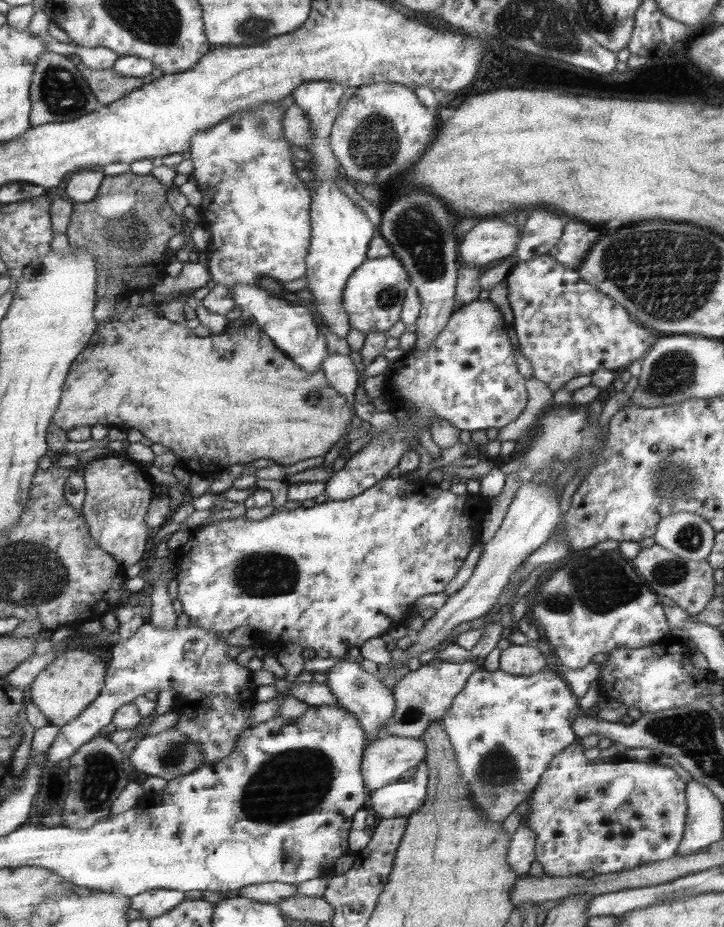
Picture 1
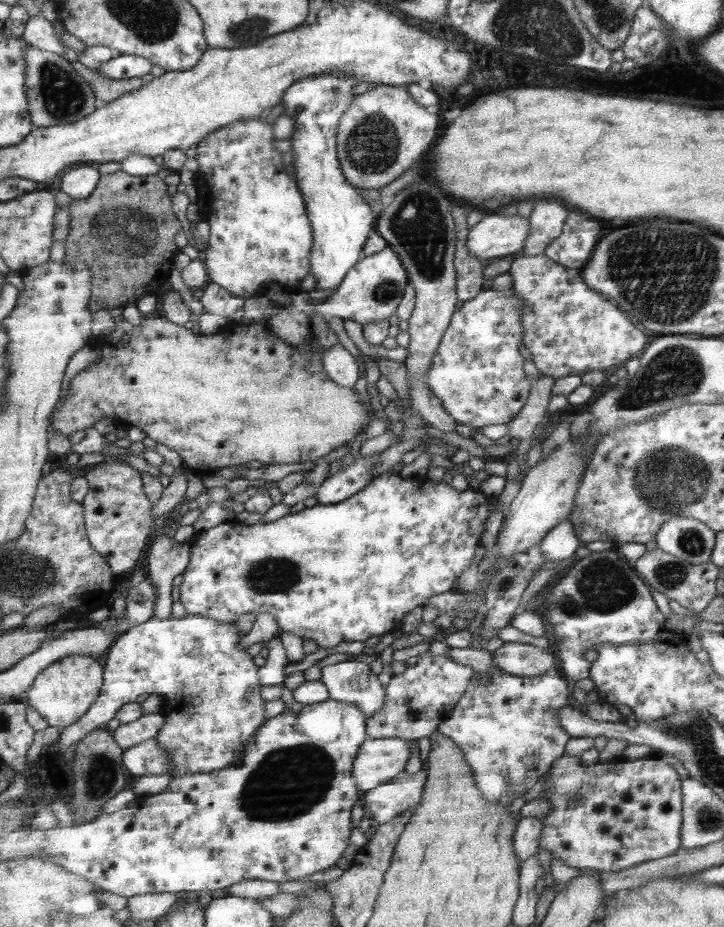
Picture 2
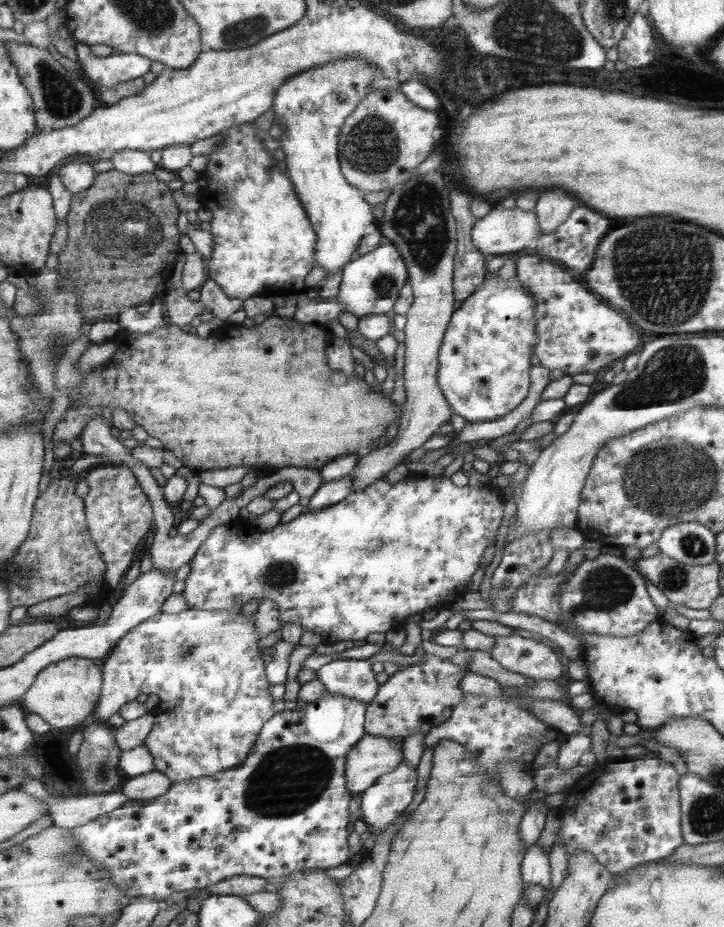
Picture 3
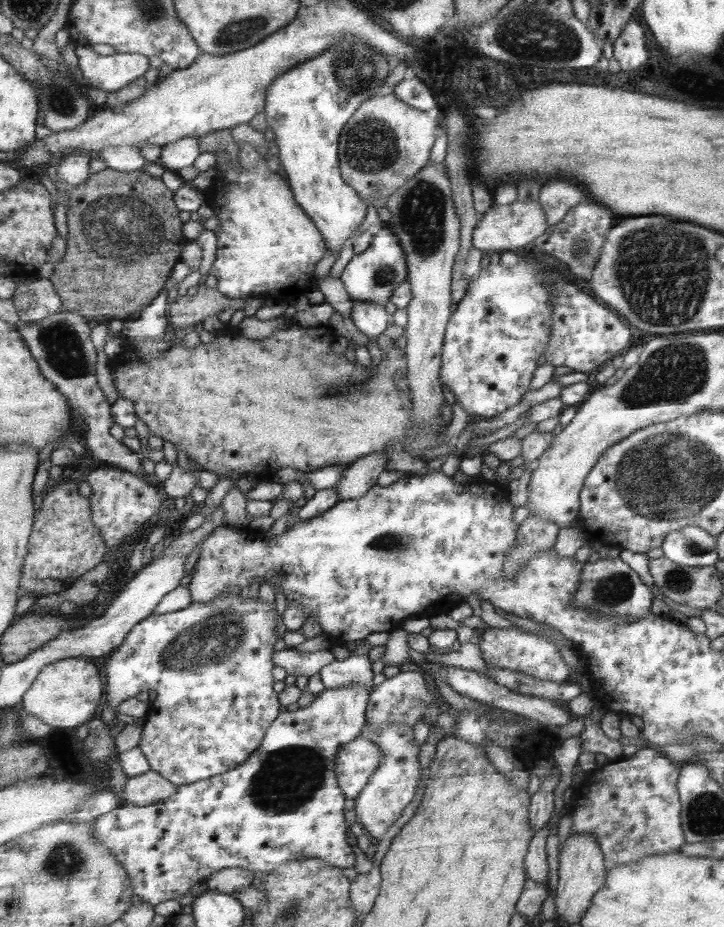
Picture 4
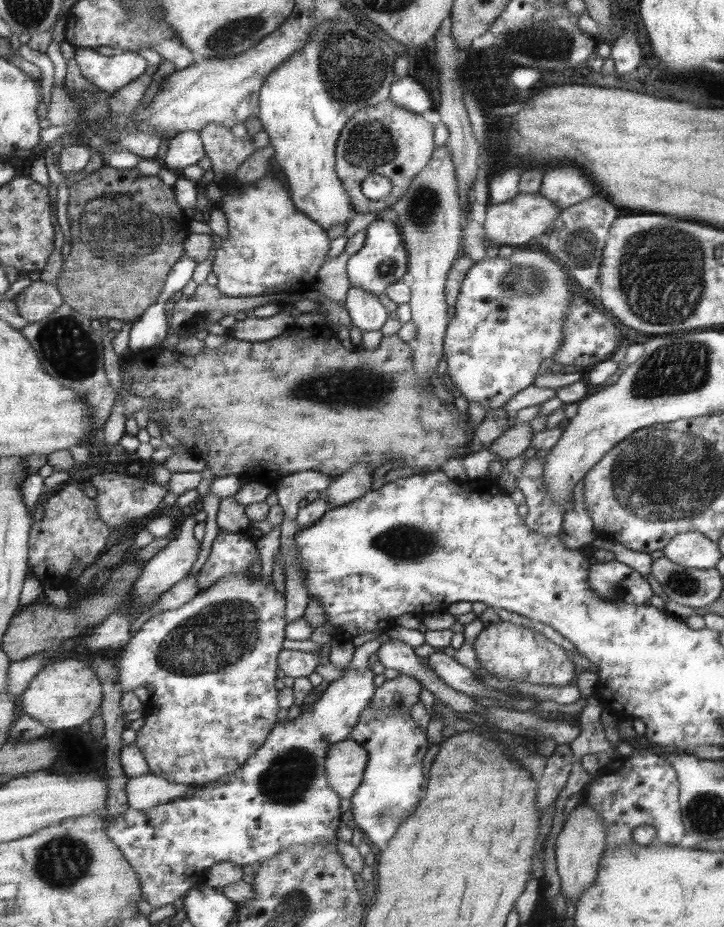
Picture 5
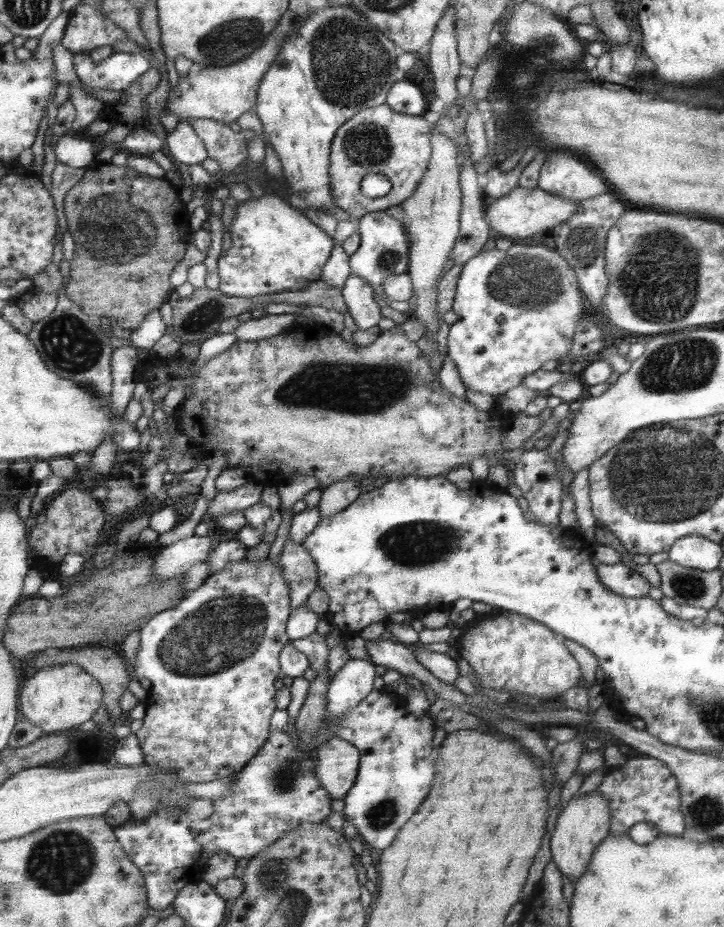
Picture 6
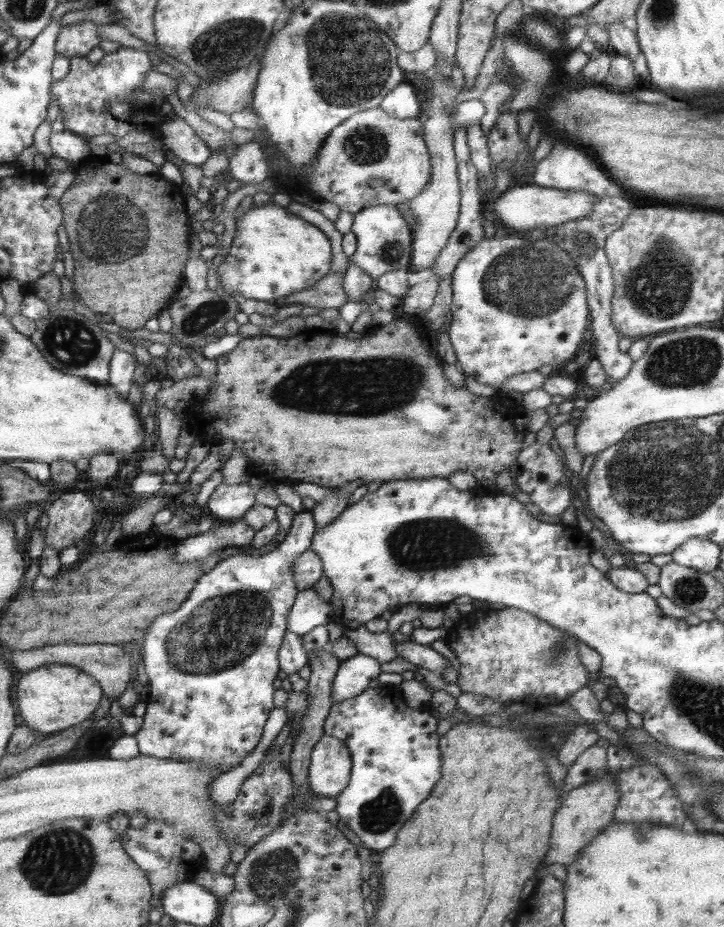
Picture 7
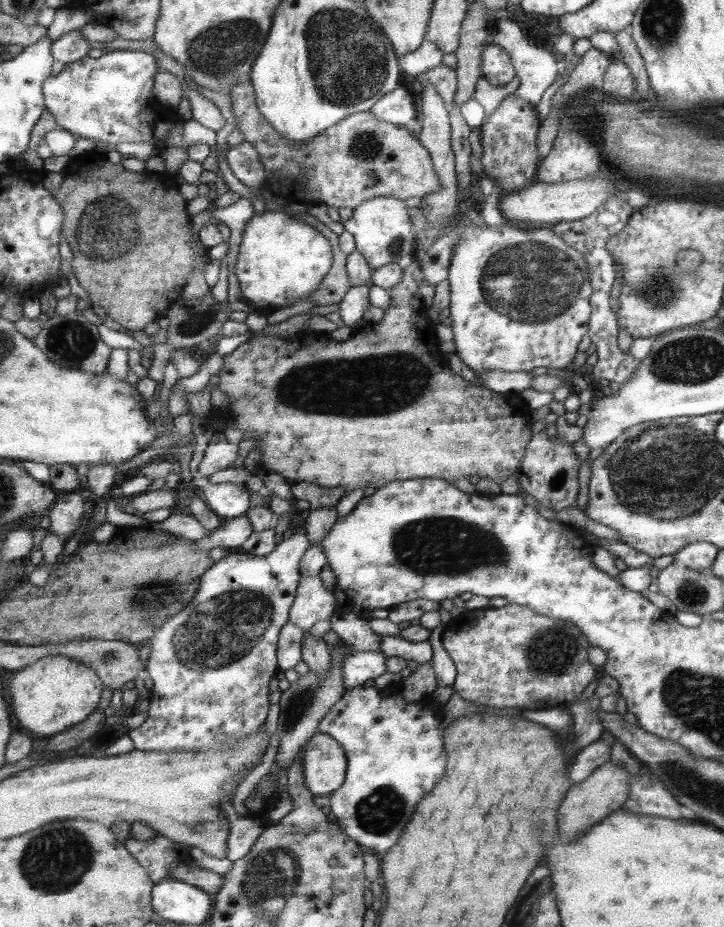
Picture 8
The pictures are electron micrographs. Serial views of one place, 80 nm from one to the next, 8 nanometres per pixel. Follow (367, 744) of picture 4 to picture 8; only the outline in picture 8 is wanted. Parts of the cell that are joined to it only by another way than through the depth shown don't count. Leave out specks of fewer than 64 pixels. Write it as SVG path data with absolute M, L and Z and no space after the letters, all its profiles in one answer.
M315 733L302 748L304 782L314 796L333 793L346 777L346 755L331 735Z

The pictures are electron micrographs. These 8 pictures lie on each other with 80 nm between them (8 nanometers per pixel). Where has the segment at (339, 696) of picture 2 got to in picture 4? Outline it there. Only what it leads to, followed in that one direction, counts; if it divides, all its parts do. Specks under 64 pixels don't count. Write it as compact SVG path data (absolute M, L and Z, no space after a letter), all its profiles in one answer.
M351 653L344 660L335 660L323 666L317 676L325 689L345 685L363 685L371 692L374 686L371 682L373 678L371 665L369 654Z

